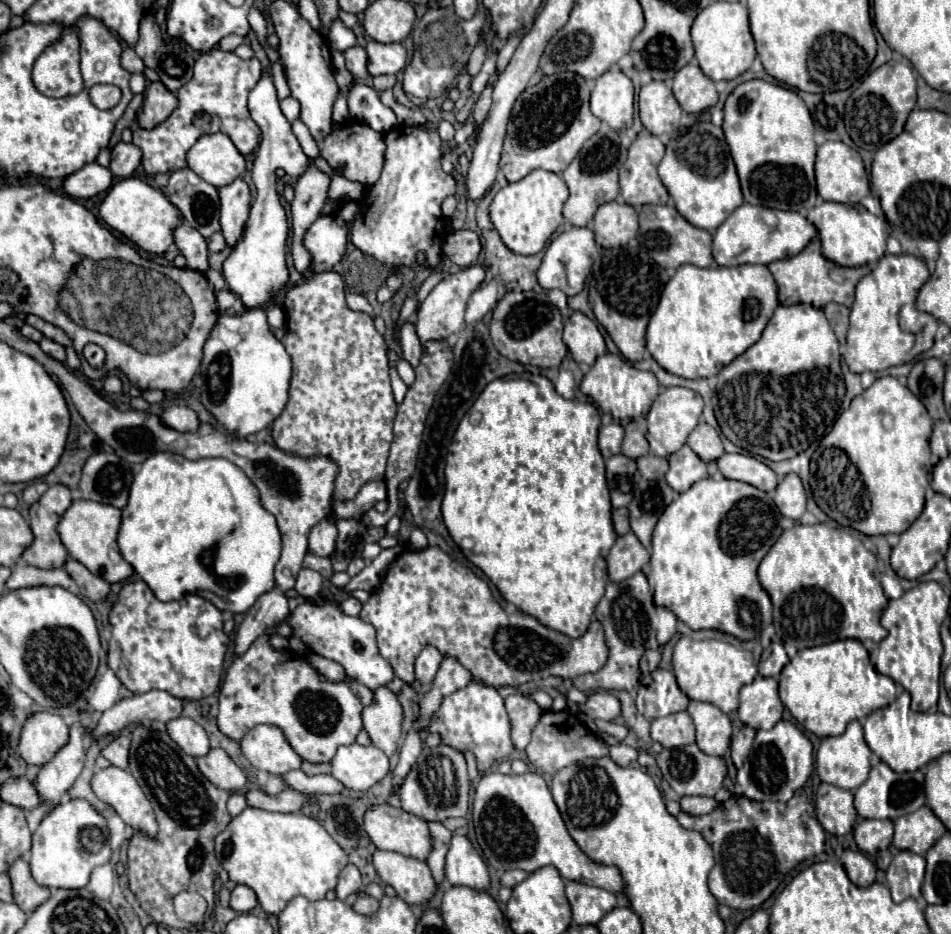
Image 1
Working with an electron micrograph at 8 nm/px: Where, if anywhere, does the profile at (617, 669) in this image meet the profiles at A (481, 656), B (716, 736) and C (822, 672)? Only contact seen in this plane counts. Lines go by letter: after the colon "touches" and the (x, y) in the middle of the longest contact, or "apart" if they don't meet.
A: touches (607, 647)
B: apart
C: apart

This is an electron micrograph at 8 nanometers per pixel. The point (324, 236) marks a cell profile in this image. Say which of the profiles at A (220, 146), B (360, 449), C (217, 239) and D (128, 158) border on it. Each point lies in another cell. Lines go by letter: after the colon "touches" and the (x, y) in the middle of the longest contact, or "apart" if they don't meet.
A: apart
B: touches (309, 252)
C: apart
D: apart

